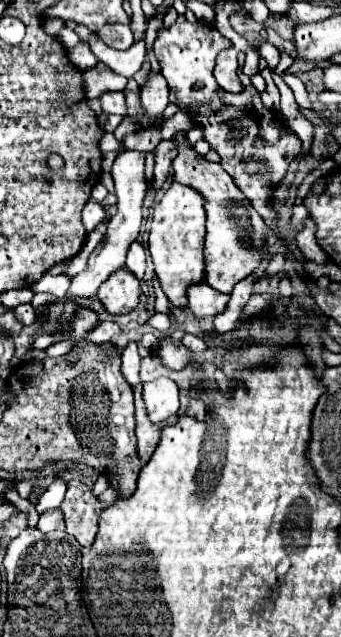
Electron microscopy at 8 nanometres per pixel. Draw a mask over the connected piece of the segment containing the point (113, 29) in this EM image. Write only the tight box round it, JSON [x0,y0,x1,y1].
[97,24,133,51]

